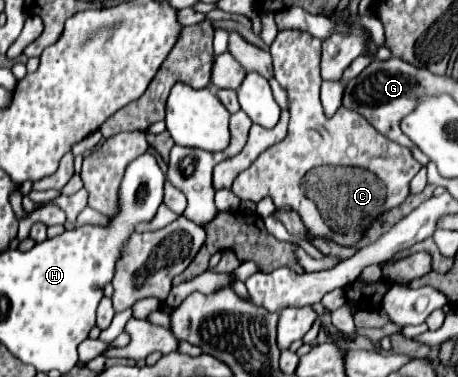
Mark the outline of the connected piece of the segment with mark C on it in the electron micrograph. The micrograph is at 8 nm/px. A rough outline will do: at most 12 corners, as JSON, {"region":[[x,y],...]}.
{"region":[[280,30],[288,134],[234,178],[312,236],[360,240],[422,164],[358,112],[322,114],[322,40]]}

